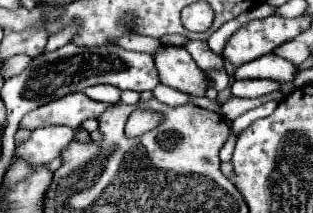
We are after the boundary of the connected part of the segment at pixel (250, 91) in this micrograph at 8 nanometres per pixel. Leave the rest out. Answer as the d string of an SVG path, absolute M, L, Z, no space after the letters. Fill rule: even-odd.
M250 79L250 81L234 81L230 85L232 97L262 97L266 93L276 91L280 85L268 79Z

